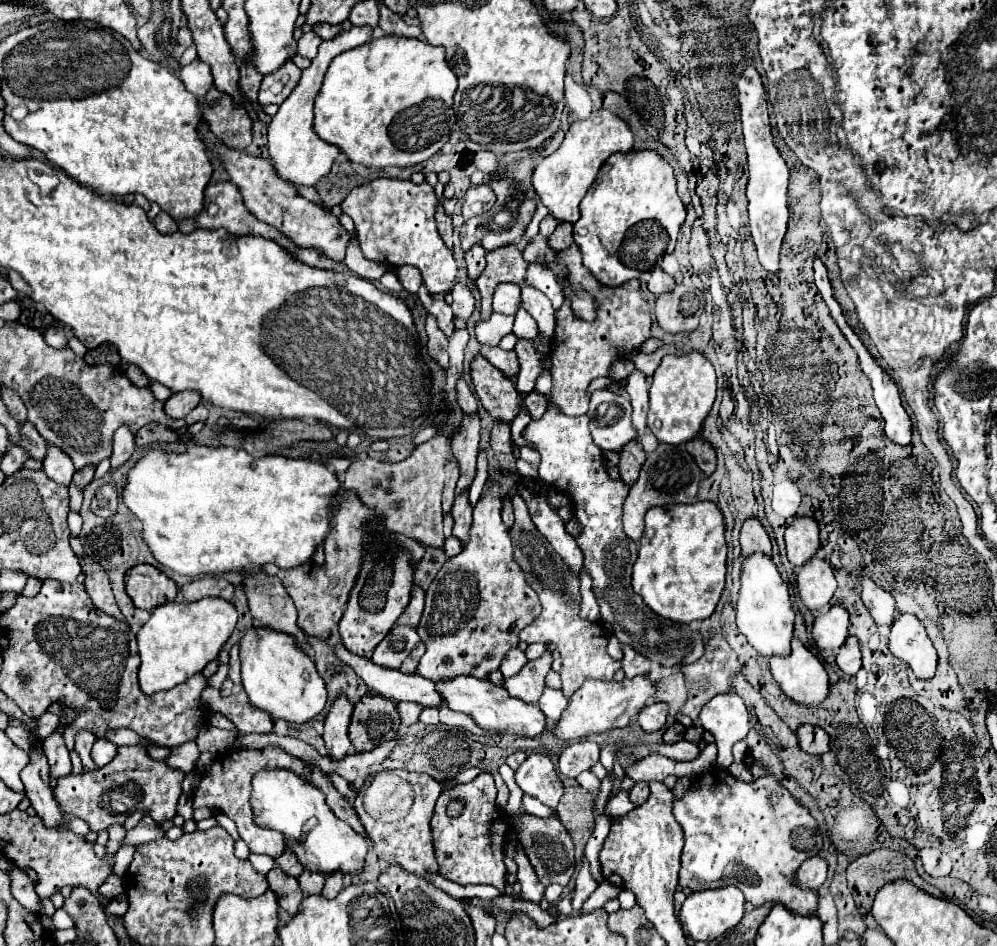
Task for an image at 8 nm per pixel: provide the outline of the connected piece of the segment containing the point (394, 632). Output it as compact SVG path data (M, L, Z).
M395 625L387 637L375 647L371 659L377 665L399 669L403 659L411 653L411 649L419 643L419 635L413 627L407 625Z

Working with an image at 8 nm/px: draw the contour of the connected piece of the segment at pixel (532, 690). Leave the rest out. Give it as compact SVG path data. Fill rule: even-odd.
M543 653L537 661L527 661L517 675L505 679L503 687L511 697L523 699L525 703L537 703L545 687L545 675L551 671L551 661L551 653Z

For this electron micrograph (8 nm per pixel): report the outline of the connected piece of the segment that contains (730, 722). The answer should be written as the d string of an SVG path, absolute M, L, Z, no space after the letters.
M733 691L713 697L701 709L699 723L715 737L719 749L717 765L729 767L733 763L731 747L749 733L749 713L743 699Z

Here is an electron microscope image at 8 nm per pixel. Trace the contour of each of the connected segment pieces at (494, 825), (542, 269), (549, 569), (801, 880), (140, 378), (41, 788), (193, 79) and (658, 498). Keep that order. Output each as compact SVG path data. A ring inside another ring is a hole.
M479 773L471 783L457 785L439 795L435 805L435 815L431 819L431 831L435 839L435 857L441 869L441 875L449 881L461 885L493 885L505 889L505 863L503 863L503 845L507 829L507 815L495 807L495 783L493 775ZM449 801L461 801L463 811L457 817L447 815Z
M535 261L529 263L527 275L525 275L525 283L539 289L541 293L545 293L549 297L549 301L553 303L553 309L557 311L557 307L563 305L563 291L557 285L553 273L549 271L549 267L543 261Z
M513 495L511 503L515 511L515 523L509 529L509 535L513 541L515 561L527 575L527 583L533 587L543 607L541 615L519 633L519 639L523 643L553 643L557 647L563 659L561 681L565 697L571 697L587 679L611 681L613 675L621 669L621 661L615 661L607 655L607 635L601 623L593 623L577 615L579 577L569 569L569 565L565 565L565 561L561 561L561 557L557 557L557 553L553 553L549 541L545 541L545 537L533 525L525 501L519 495Z
M811 857L807 861L801 863L801 867L795 873L797 877L797 885L801 885L803 889L819 889L825 879L827 879L827 861L821 857Z
M127 365L127 367L125 367L125 375L127 375L127 377L131 379L131 383L137 385L137 387L149 387L149 383L151 383L135 365Z
M33 745L29 757L31 757L29 765L21 771L25 793L47 827L63 829L63 811L59 809L53 791L49 787L49 765L41 745Z
M195 59L193 63L181 67L179 79L187 85L187 89L191 93L195 93L197 99L205 97L205 91L209 91L213 87L211 71L207 71L207 65L201 59Z
M661 443L653 453L647 453L647 461L641 469L639 481L631 487L625 503L623 503L623 527L627 537L633 541L641 539L643 533L643 517L651 507L671 505L671 503L695 503L697 487L703 473L693 461L693 457L685 451L685 445L665 445Z

